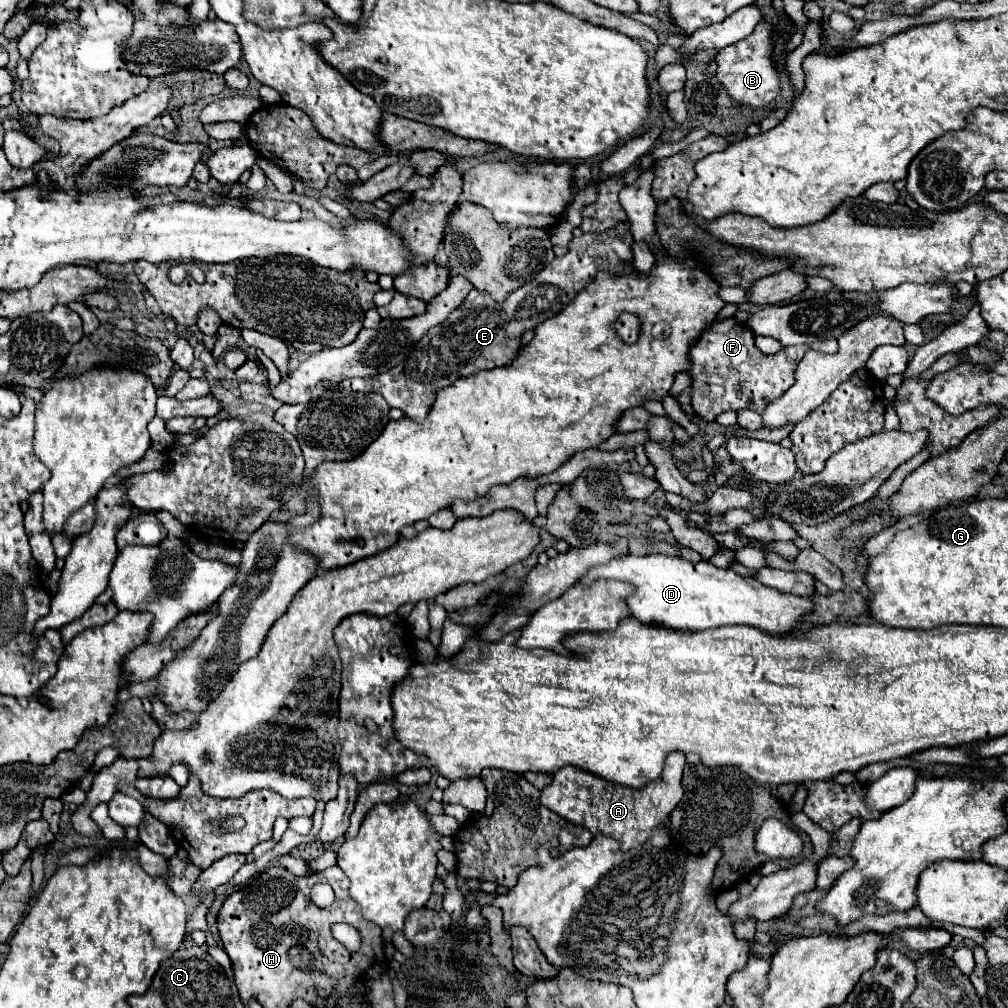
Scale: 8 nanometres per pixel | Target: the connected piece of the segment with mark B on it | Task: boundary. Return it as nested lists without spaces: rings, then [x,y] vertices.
[[[759,22],[755,32],[747,36],[745,40],[731,44],[723,48],[717,54],[717,78],[723,80],[723,86],[729,88],[729,94],[733,100],[753,106],[753,108],[765,108],[769,102],[773,102],[779,94],[779,74],[769,60],[773,52],[773,34],[769,22]]]

